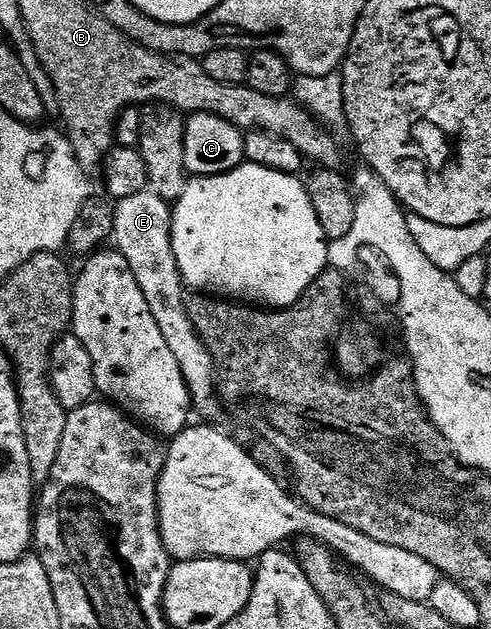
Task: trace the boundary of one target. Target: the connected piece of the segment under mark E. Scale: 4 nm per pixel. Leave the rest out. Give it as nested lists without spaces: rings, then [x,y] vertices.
[[[148,189],[141,193],[133,193],[133,197],[125,197],[114,204],[115,234],[114,246],[129,261],[129,269],[133,269],[133,277],[137,277],[137,285],[141,285],[141,293],[145,293],[145,301],[149,305],[149,313],[153,313],[153,321],[157,321],[157,329],[161,329],[161,337],[165,337],[173,357],[177,357],[177,365],[181,365],[181,373],[187,382],[191,401],[196,412],[204,415],[204,420],[211,421],[221,408],[217,398],[217,372],[215,359],[211,351],[203,343],[197,333],[193,321],[187,312],[185,284],[177,257],[173,253],[171,240],[171,220],[173,207],[154,191]]]

